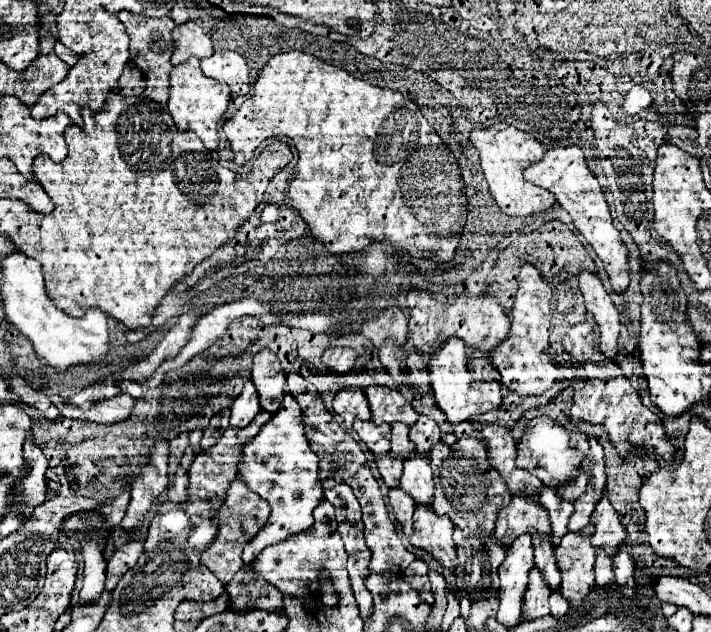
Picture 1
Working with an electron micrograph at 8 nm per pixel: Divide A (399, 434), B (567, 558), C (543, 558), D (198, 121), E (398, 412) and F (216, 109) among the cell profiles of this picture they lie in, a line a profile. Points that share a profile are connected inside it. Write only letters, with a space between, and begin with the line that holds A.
A
B
C
D F
E

